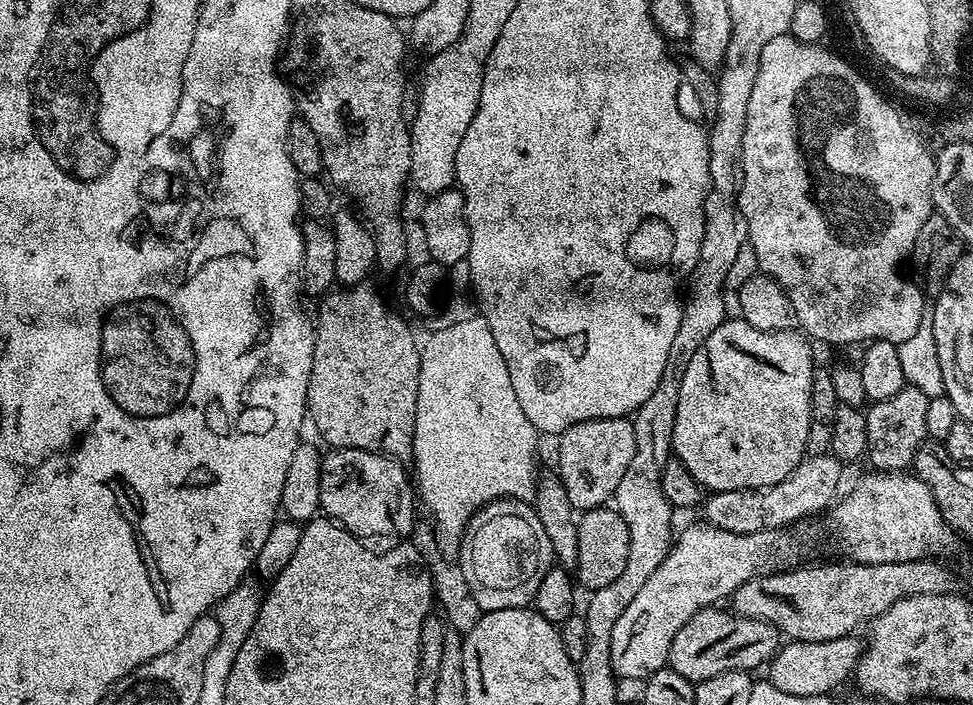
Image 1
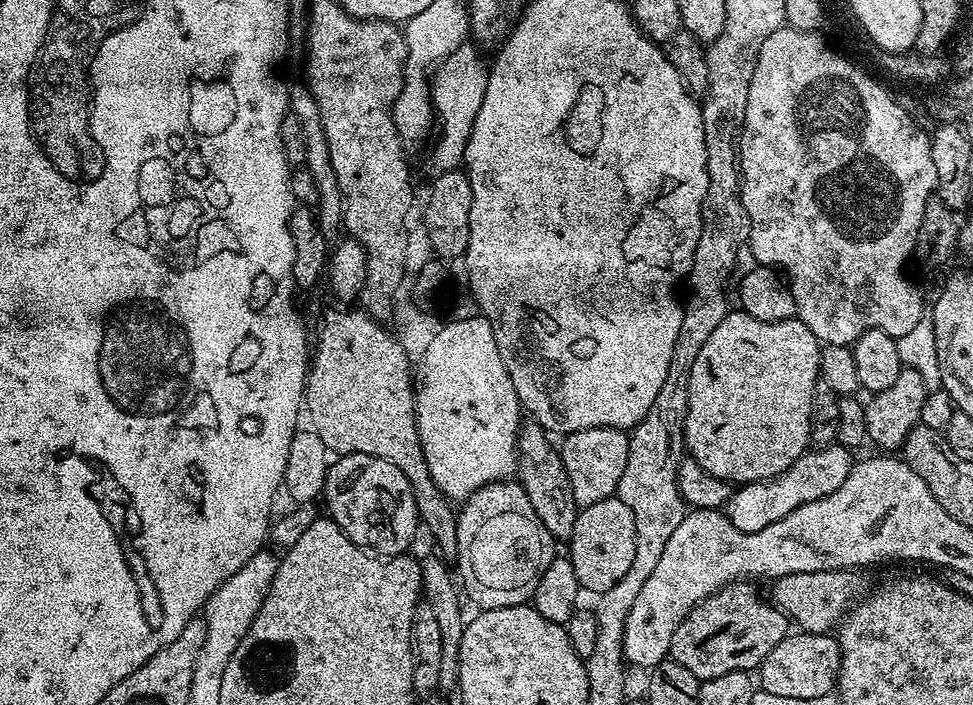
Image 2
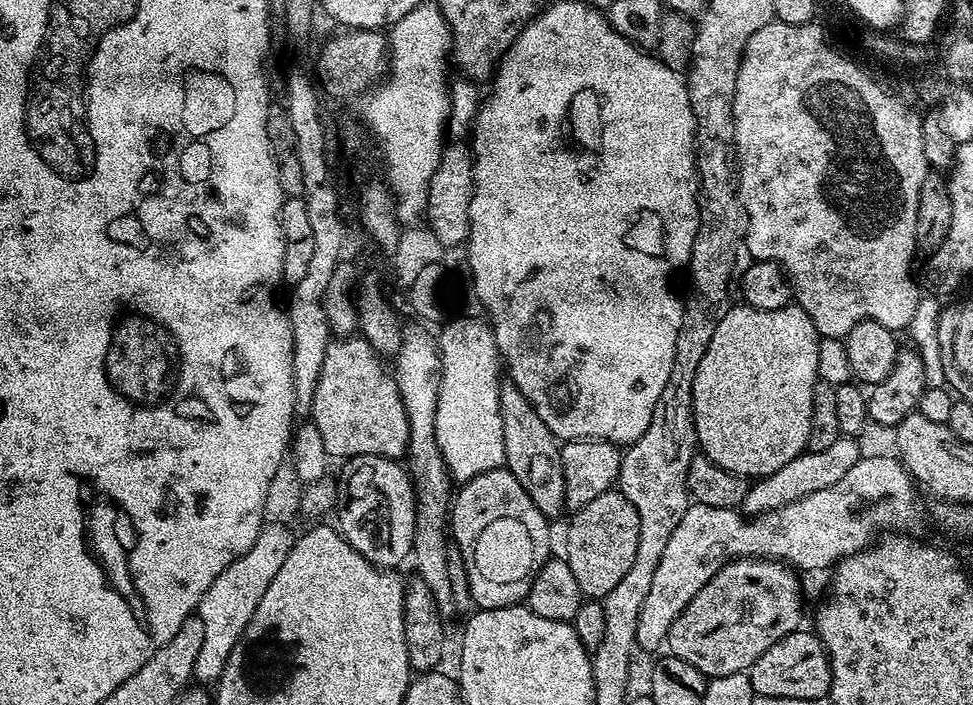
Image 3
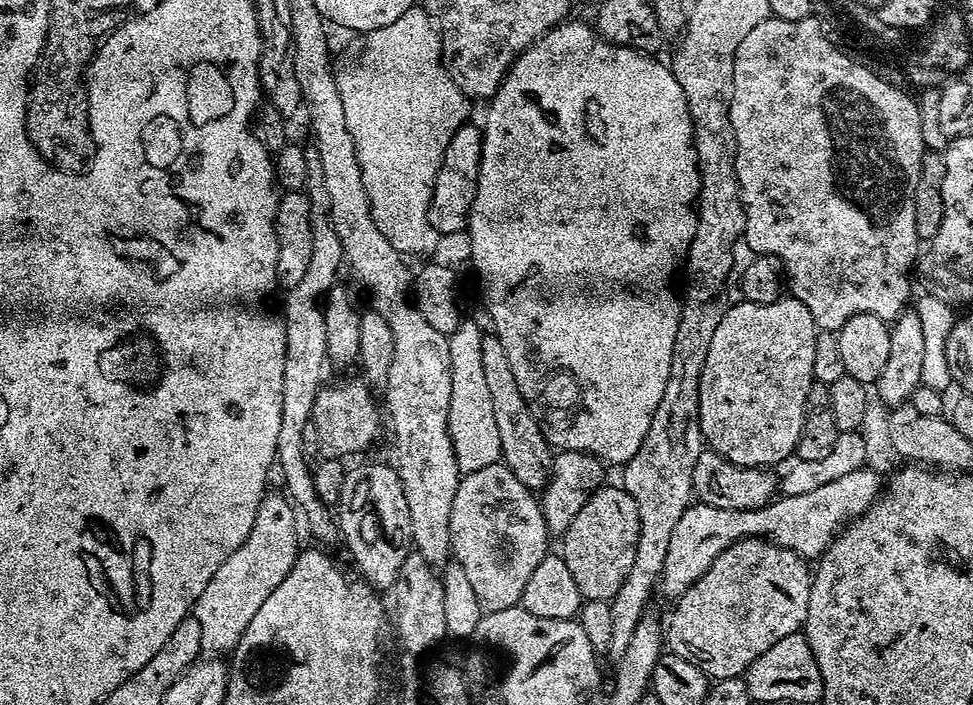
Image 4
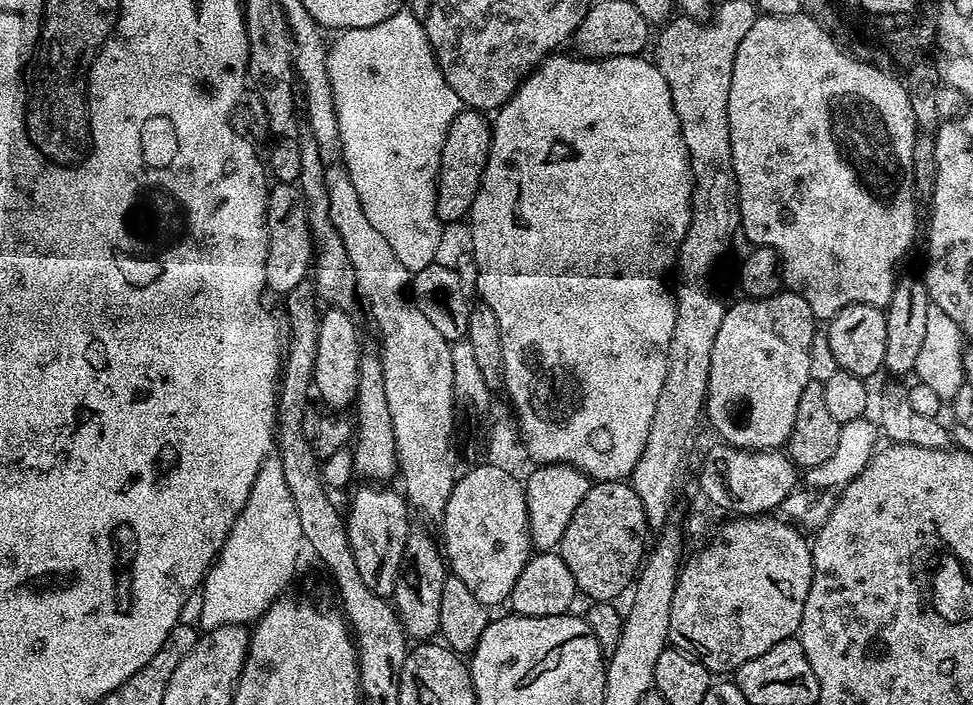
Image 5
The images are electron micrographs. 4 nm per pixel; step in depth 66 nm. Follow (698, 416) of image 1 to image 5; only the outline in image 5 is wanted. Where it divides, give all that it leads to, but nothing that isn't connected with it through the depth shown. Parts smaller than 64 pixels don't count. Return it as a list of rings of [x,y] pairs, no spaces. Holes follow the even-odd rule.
[[[781,290],[775,296],[767,296],[761,300],[740,298],[736,305],[729,307],[722,318],[722,326],[718,326],[718,338],[714,338],[714,350],[710,354],[710,374],[708,375],[708,394],[706,397],[706,420],[712,423],[723,443],[734,448],[747,448],[749,452],[767,452],[785,447],[794,430],[794,418],[798,414],[798,402],[802,402],[802,394],[810,380],[810,342],[814,342],[818,331],[818,321],[813,316],[810,306],[798,294]]]

